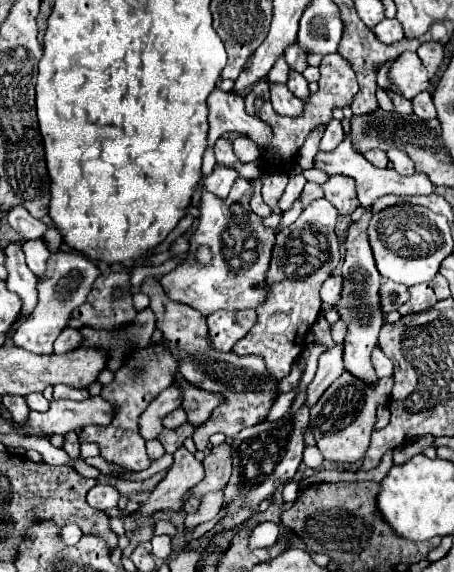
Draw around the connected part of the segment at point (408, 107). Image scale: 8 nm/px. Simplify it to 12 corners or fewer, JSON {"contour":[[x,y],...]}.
{"contour":[[392,94],[392,102],[400,114],[414,114],[412,100]]}

